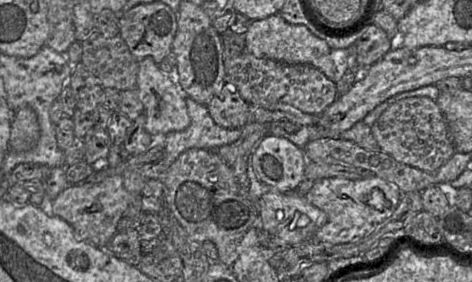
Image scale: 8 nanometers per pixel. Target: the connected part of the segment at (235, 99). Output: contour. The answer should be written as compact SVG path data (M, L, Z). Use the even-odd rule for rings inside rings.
M229 81L206 107L213 121L223 128L242 128L248 123L249 104Z

